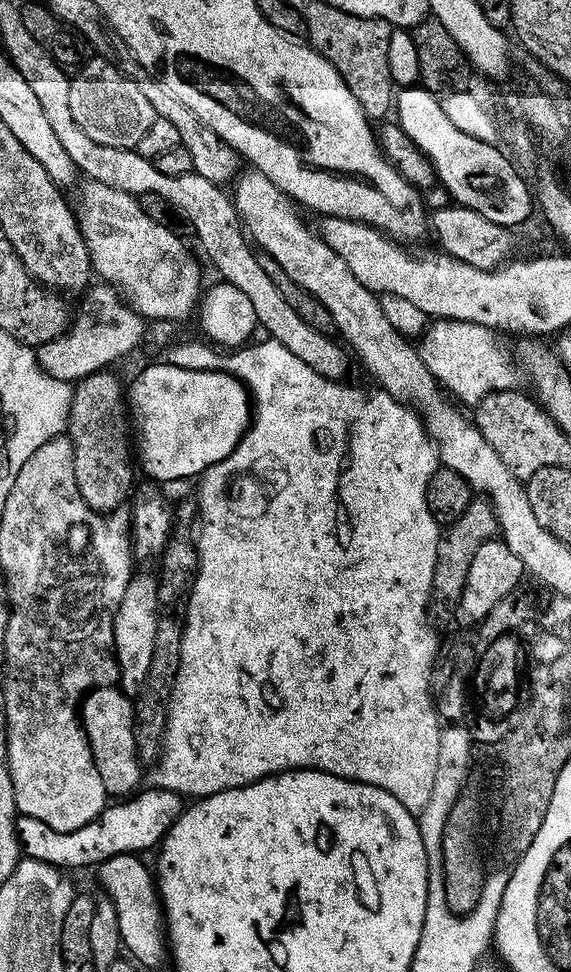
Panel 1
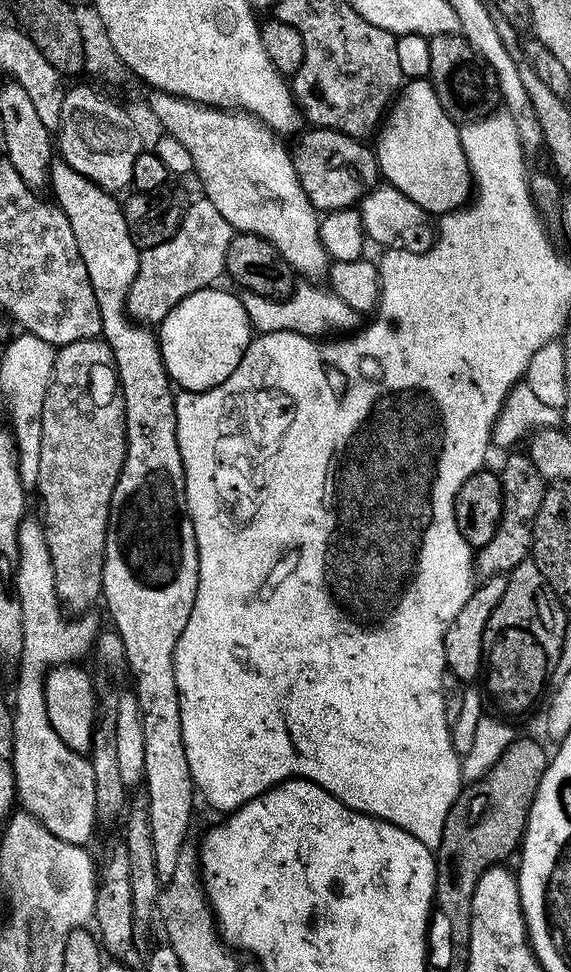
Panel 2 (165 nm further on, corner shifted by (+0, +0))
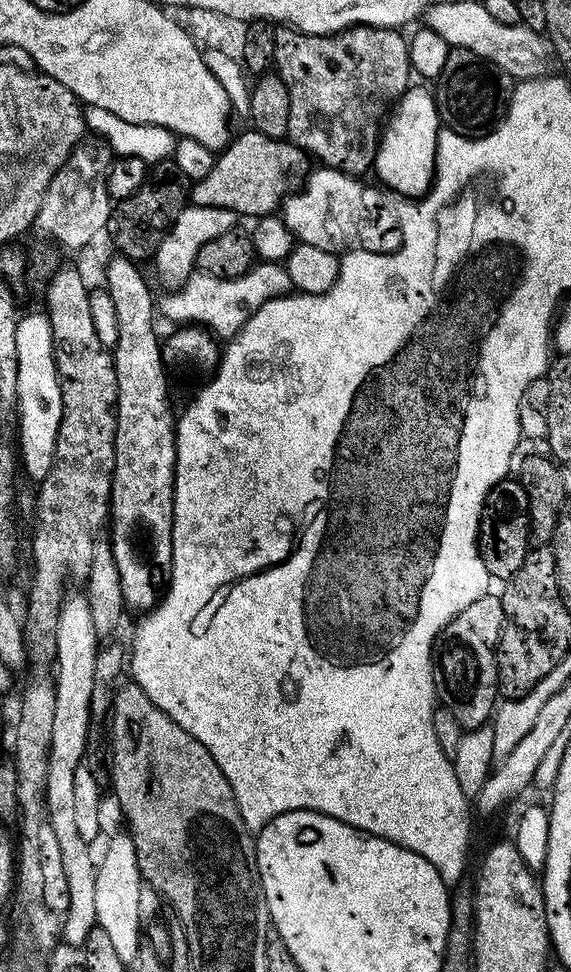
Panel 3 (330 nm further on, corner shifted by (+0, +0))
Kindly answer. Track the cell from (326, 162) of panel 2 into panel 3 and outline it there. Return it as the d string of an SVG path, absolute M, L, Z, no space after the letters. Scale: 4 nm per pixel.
M255 130L247 131L237 140L235 137L217 155L214 170L210 170L206 178L191 185L191 203L198 206L218 206L222 210L236 213L240 218L270 216L307 180L310 171L307 152L287 138L275 140Z

